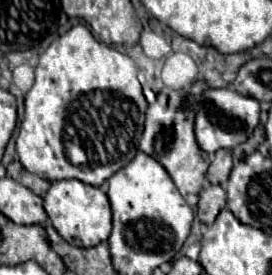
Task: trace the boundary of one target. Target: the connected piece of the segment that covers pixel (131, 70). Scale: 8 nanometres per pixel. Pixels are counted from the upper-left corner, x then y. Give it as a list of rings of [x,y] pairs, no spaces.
[[[83,24],[73,26],[63,35],[51,33],[44,40],[50,44],[39,54],[35,84],[25,94],[25,116],[19,125],[16,140],[19,160],[27,172],[49,182],[75,178],[89,186],[101,186],[117,170],[127,166],[139,152],[147,110],[147,100],[137,80],[139,66],[127,54],[121,54],[115,45],[97,42]]]

